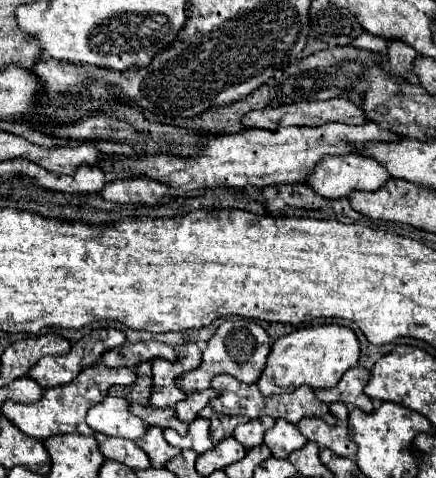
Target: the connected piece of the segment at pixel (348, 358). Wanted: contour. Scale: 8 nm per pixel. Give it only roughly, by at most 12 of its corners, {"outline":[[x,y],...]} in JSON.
{"outline":[[318,324],[274,340],[266,396],[334,388],[358,364],[346,326]]}

